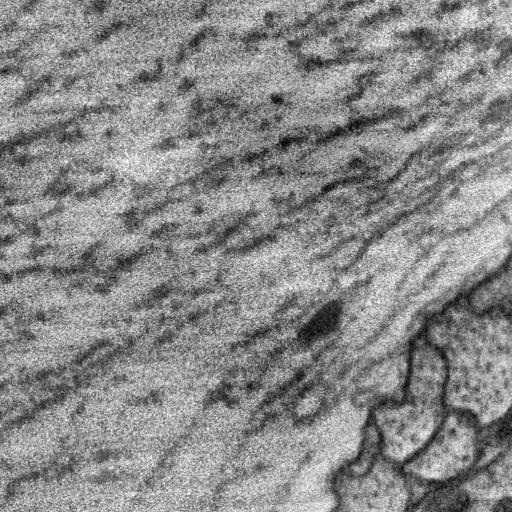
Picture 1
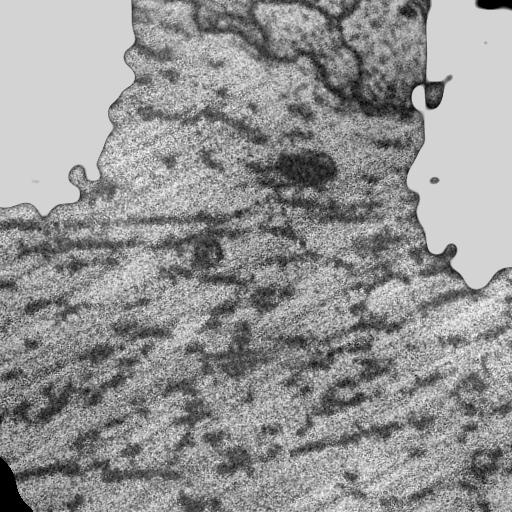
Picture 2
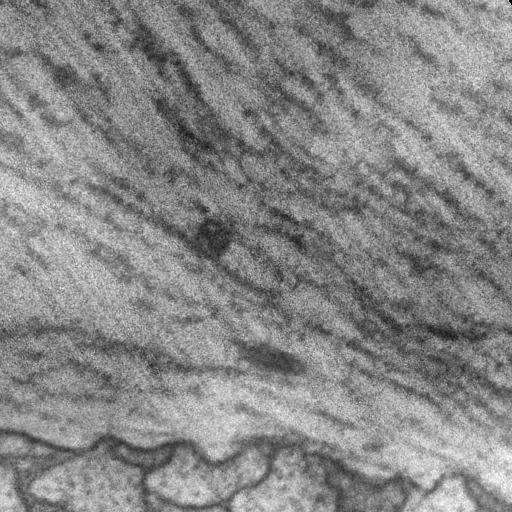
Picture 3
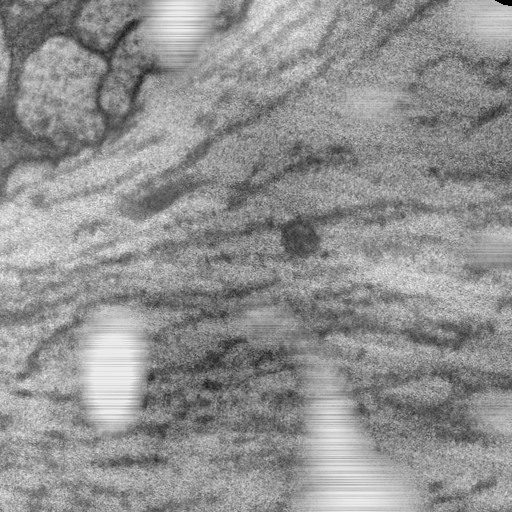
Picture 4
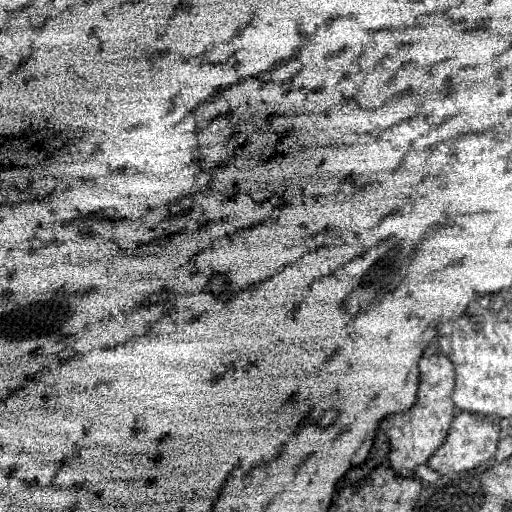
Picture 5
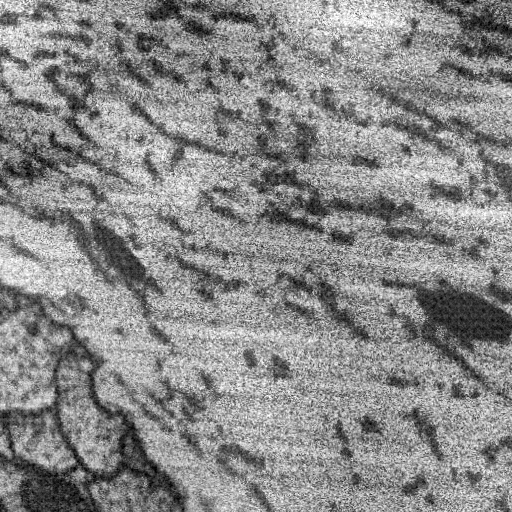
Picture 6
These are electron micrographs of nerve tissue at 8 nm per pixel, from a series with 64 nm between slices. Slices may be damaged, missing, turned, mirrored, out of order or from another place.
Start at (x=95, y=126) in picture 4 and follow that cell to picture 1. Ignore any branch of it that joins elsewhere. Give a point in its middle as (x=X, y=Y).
(x=485, y=354)

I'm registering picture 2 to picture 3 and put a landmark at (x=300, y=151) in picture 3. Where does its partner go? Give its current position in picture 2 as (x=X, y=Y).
(x=248, y=370)

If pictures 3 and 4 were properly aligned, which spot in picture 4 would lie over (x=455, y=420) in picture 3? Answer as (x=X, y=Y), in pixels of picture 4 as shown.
(x=0, y=273)

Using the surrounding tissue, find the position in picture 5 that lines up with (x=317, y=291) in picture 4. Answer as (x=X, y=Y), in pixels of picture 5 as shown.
(x=188, y=239)

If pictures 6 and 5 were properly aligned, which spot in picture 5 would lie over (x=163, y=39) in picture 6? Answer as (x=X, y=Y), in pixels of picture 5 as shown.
(x=348, y=39)

